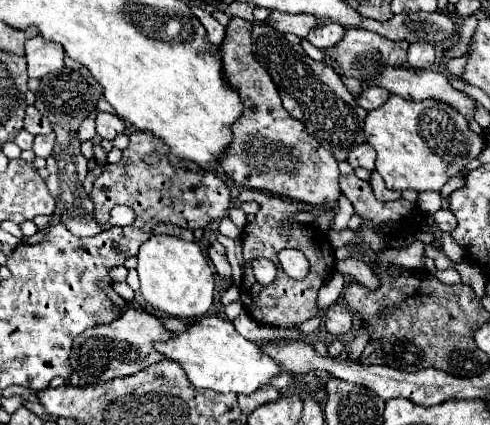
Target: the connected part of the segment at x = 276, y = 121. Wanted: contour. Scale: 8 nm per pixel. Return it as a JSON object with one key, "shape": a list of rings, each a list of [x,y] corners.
{"shape":[[[234,17],[228,23],[228,35],[222,45],[224,73],[230,77],[228,81],[238,87],[246,109],[244,119],[236,121],[234,141],[232,147],[228,147],[230,153],[220,165],[242,187],[290,197],[294,201],[316,205],[324,211],[334,209],[340,199],[338,161],[304,131],[302,123],[296,123],[296,119],[284,111],[276,85],[252,55],[250,33],[252,25],[240,17]]]}

